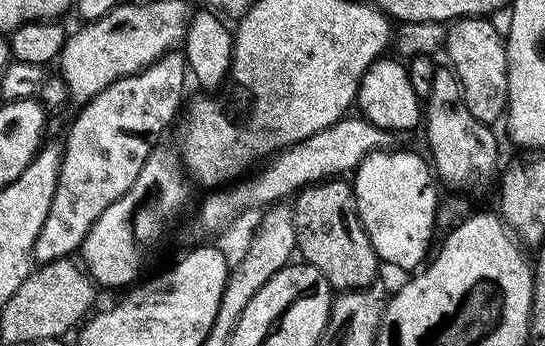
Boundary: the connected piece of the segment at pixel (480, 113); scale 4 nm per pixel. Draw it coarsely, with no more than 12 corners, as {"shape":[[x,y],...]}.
{"shape":[[489,18],[448,25],[443,55],[467,110],[493,126],[509,102],[505,40]]}

